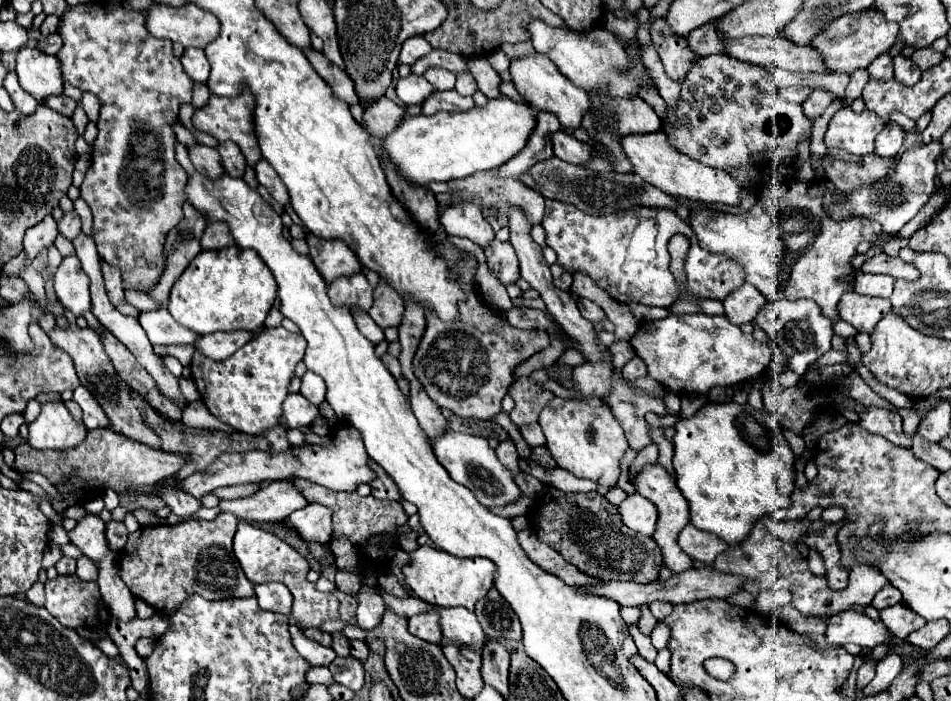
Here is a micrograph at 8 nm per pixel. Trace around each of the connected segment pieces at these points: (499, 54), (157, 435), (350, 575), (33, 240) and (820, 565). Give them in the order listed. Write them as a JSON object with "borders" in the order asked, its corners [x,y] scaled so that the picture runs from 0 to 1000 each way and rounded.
{"borders":[[[[524,68],[519,77],[513,77],[513,88],[519,94],[519,100],[524,103],[524,106],[528,106],[528,103],[534,103],[534,94],[536,94],[536,86],[534,86],[534,80],[530,80],[530,74]]],[[[59,465],[50,479],[55,482],[55,488],[61,496],[69,499],[74,505],[74,511],[78,514],[84,548],[88,553],[93,553],[93,559],[99,565],[99,571],[105,576],[105,582],[114,593],[116,613],[130,619],[132,625],[139,625],[143,631],[156,633],[158,639],[164,639],[164,642],[170,639],[175,645],[198,650],[198,659],[185,673],[185,682],[189,682],[189,685],[202,679],[204,673],[212,673],[215,668],[225,662],[225,656],[236,645],[278,642],[284,648],[294,648],[294,645],[301,645],[305,639],[303,619],[301,619],[299,608],[284,611],[282,616],[278,616],[273,622],[261,622],[261,619],[252,619],[252,616],[233,616],[233,613],[208,613],[208,611],[193,608],[191,599],[179,599],[179,596],[170,593],[168,588],[160,585],[160,579],[156,579],[145,559],[137,559],[137,553],[130,548],[128,536],[124,536],[116,508],[109,502],[105,479],[97,468],[74,465],[74,468],[65,471]]],[[[355,813],[351,830],[353,830],[353,839],[362,847],[376,847],[376,842],[381,839],[379,822],[372,816],[364,816],[364,813]]],[[[48,308],[42,320],[38,320],[38,325],[29,325],[25,337],[25,357],[29,359],[29,374],[34,374],[42,357],[50,354],[59,337],[61,325],[55,308]]],[[[857,785],[851,786],[850,806],[855,819],[866,820],[869,816],[866,802],[865,802],[863,793]]]]}

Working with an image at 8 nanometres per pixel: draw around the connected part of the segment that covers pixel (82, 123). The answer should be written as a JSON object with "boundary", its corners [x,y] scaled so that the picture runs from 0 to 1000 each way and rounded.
{"boundary":[[[82,146],[80,157],[78,157],[78,163],[76,163],[76,171],[78,171],[78,177],[80,177],[82,188],[84,188],[84,191],[88,191],[88,183],[90,183],[90,177],[93,177],[93,165],[90,165],[90,160],[88,160],[88,154],[86,154],[86,148],[84,148],[84,146]]]}

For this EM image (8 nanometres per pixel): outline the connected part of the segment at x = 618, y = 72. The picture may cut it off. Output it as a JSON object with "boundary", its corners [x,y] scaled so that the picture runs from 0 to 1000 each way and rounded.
{"boundary":[[[559,29],[559,34],[555,34],[555,46],[563,73],[576,77],[576,83],[587,94],[587,100],[601,120],[614,126],[616,131],[629,128],[629,131],[641,131],[644,137],[662,137],[671,134],[671,126],[675,120],[688,120],[679,106],[675,88],[665,91],[658,83],[656,66],[637,40],[631,43],[625,40],[620,43],[623,51],[610,51],[610,46],[576,37],[572,34],[572,29]]]}

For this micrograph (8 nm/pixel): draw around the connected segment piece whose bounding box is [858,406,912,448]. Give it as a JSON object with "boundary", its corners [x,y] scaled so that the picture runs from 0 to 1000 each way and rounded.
{"boundary":[[[913,579],[909,585],[909,593],[904,593],[902,602],[909,613],[917,616],[917,619],[925,619],[930,625],[934,625],[938,633],[944,636],[959,636],[959,628],[955,628],[948,616],[948,596],[944,588],[932,585],[932,582],[921,582],[921,579]]]}

